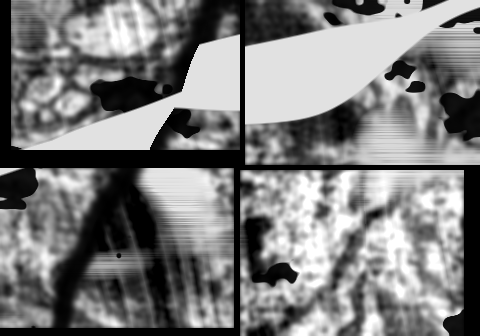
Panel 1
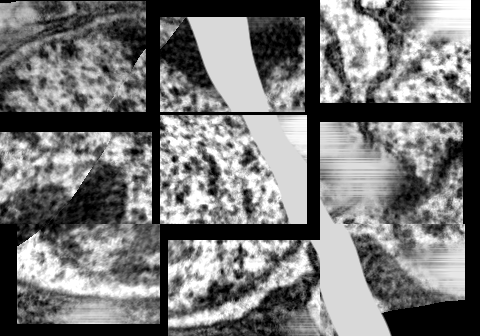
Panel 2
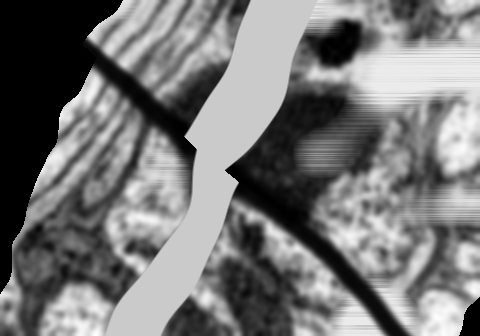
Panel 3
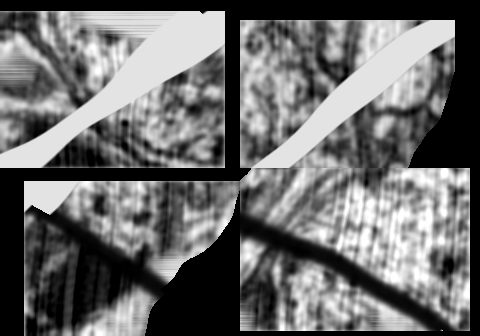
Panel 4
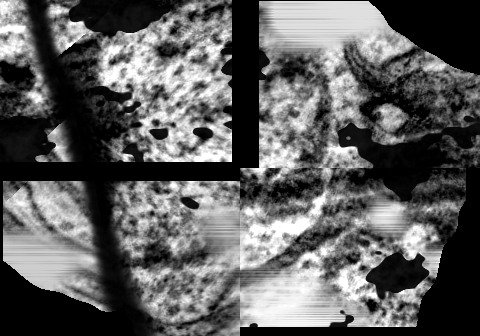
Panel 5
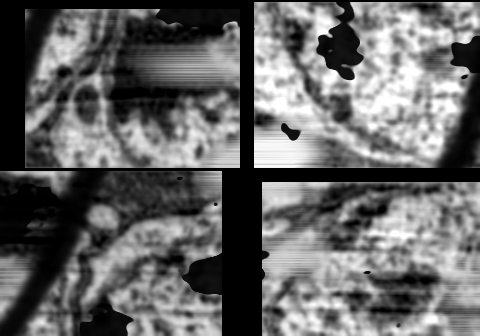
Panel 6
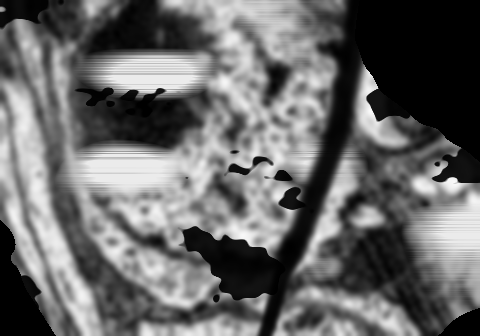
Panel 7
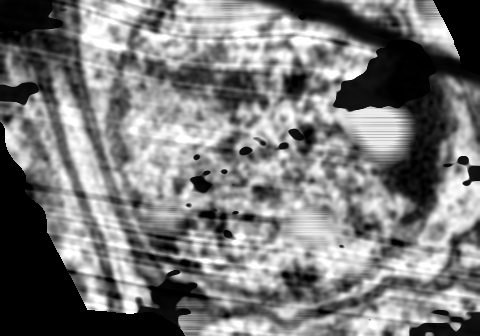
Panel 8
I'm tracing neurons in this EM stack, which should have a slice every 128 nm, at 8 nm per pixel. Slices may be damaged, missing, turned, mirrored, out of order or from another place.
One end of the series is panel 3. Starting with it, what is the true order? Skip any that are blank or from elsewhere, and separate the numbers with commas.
3, 5, 7, 1, 2, 8, 4, 6

